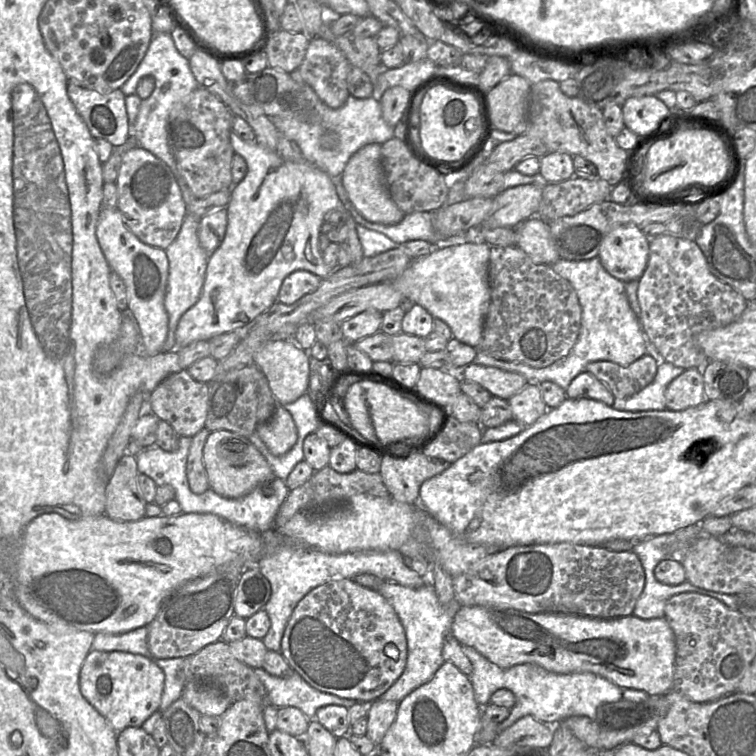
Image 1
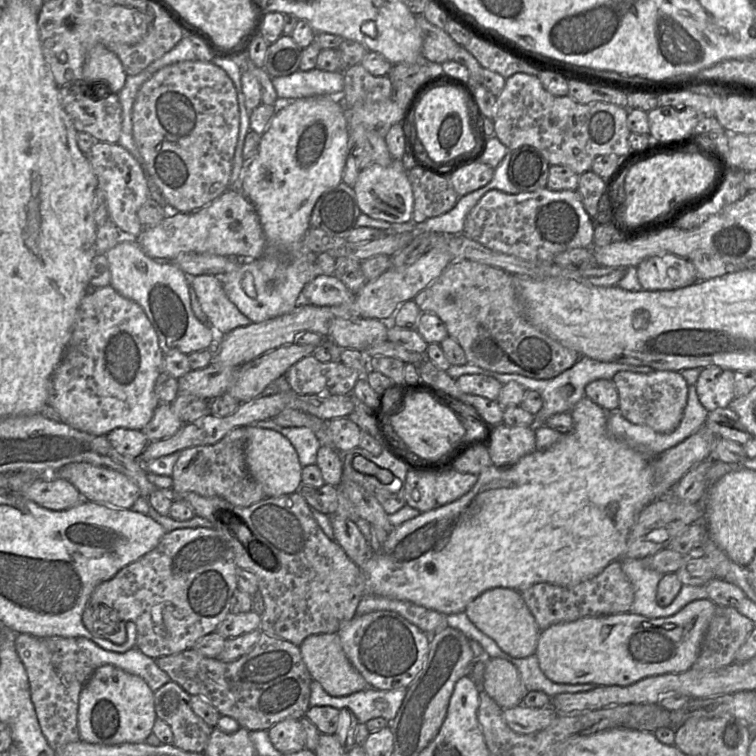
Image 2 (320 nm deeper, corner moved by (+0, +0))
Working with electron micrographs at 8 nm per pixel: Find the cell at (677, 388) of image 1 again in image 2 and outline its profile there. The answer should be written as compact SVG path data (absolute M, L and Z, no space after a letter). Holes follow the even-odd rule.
M707 366L701 370L695 388L699 401L708 412L726 408L735 398L734 371Z

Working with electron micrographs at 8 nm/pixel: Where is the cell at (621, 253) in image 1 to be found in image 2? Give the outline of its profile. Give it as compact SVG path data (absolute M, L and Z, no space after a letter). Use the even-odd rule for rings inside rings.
M674 254L647 258L636 270L639 283L646 291L673 290L697 282L693 264Z

